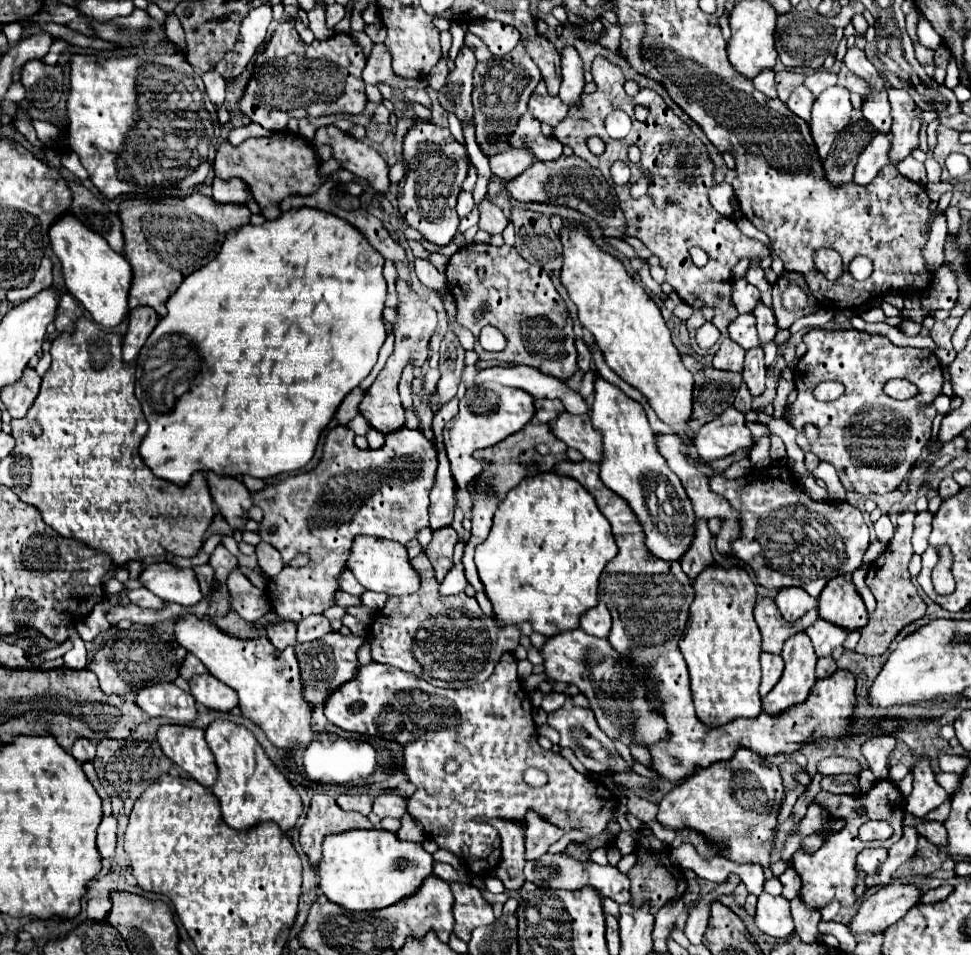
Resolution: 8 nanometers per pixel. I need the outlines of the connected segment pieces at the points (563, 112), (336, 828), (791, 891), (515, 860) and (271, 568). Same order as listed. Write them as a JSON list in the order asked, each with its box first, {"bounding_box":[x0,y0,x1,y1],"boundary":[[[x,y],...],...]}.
[{"bounding_box":[529,81,567,127],"boundary":[[[543,81],[535,87],[535,91],[529,97],[529,111],[533,113],[535,119],[539,119],[541,123],[549,123],[551,127],[555,127],[557,123],[561,123],[567,117],[567,105],[563,105],[559,101],[559,97],[553,97],[547,93],[547,87],[543,85]]]},{"bounding_box":[299,793,373,865],"boundary":[[[315,793],[309,803],[309,811],[307,811],[305,823],[301,827],[301,837],[299,837],[309,861],[313,865],[319,863],[321,841],[327,833],[341,833],[347,829],[373,829],[373,825],[361,813],[343,811],[333,801],[331,795]]]},{"bounding_box":[781,861,799,899],"boundary":[[[787,861],[787,869],[781,875],[781,883],[783,883],[783,895],[787,899],[793,899],[799,895],[799,877],[795,873],[795,869],[791,869],[791,863]]]},{"bounding_box":[477,819,525,891],"boundary":[[[477,819],[487,822],[501,835],[501,867],[497,867],[495,875],[503,881],[507,889],[517,891],[523,881],[523,865],[525,865],[525,825],[515,819]]]},{"bounding_box":[255,541,283,577],"boundary":[[[261,541],[261,543],[255,547],[255,551],[257,551],[259,567],[261,567],[261,571],[263,571],[265,575],[273,577],[275,573],[279,573],[279,569],[283,569],[283,561],[281,561],[281,557],[279,557],[279,551],[277,551],[275,547],[271,547],[269,543],[263,543],[263,541]]]}]

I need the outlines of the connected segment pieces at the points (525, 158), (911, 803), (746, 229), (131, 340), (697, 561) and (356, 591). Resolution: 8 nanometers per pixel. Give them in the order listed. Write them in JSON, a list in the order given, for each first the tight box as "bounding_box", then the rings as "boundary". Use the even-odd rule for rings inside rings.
[{"bounding_box":[489,147,535,179],"boundary":[[[529,147],[509,149],[505,153],[497,153],[495,157],[489,157],[491,173],[499,179],[513,179],[521,175],[525,169],[529,169],[535,163],[535,155]]]},{"bounding_box":[905,757,947,817],"boundary":[[[919,757],[919,761],[913,767],[913,791],[905,799],[905,809],[915,817],[925,817],[947,797],[947,791],[935,781],[929,757]]]},{"bounding_box":[733,210,772,247],"boundary":[[[740,210],[734,213],[733,219],[735,220],[737,226],[744,235],[747,235],[748,237],[753,239],[757,239],[766,244],[766,246],[771,247],[772,243],[767,235],[756,229]]]},{"bounding_box":[123,307,159,361],"boundary":[[[137,307],[129,311],[129,329],[123,339],[123,361],[133,361],[157,325],[159,315],[153,307]]]},{"bounding_box":[681,519,713,577],"boundary":[[[697,519],[695,521],[695,537],[693,537],[689,549],[681,557],[681,567],[689,577],[697,577],[703,571],[703,567],[713,563],[709,539],[711,539],[711,533],[707,529],[707,521]]]},{"bounding_box":[339,569,363,595],"boundary":[[[347,569],[339,575],[339,589],[347,591],[351,595],[361,595],[363,593],[363,587],[355,581],[355,577],[351,577],[351,573]]]}]

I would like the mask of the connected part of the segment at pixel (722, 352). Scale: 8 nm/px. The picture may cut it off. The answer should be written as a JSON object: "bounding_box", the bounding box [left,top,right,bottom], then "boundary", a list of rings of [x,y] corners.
{"bounding_box":[713,337,745,373],"boundary":[[[727,337],[721,341],[719,351],[713,357],[713,367],[723,369],[723,371],[741,373],[743,371],[743,357],[745,357],[745,349]]]}

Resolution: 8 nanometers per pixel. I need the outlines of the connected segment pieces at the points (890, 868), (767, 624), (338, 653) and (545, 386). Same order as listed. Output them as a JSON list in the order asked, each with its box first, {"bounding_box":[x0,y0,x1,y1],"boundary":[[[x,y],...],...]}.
[{"bounding_box":[865,827,919,887],"boundary":[[[905,827],[903,831],[903,837],[899,843],[895,843],[891,849],[889,849],[889,857],[887,861],[879,867],[879,875],[875,879],[867,877],[865,883],[867,887],[881,887],[881,885],[889,885],[891,883],[891,875],[895,869],[899,869],[909,857],[915,855],[917,851],[917,839],[919,839],[919,833],[915,831],[915,827]]]},{"bounding_box":[755,599,819,655],"boundary":[[[761,599],[755,607],[755,621],[762,635],[762,651],[780,655],[783,643],[799,631],[804,631],[819,618],[818,608],[807,612],[800,620],[789,623],[779,613],[773,599]]]},{"bounding_box":[297,631,361,705],"boundary":[[[331,631],[327,635],[323,635],[321,639],[309,641],[309,643],[301,643],[297,647],[297,659],[299,659],[299,667],[301,667],[301,677],[303,677],[303,685],[305,685],[305,697],[307,701],[311,701],[311,705],[323,705],[323,701],[327,699],[327,693],[331,693],[331,689],[337,689],[343,681],[349,681],[351,677],[355,677],[359,661],[357,661],[357,649],[361,645],[361,637],[355,635],[341,635],[339,631]]]},{"bounding_box":[477,365,587,413],"boundary":[[[495,365],[495,367],[483,369],[477,375],[477,383],[485,383],[485,381],[495,381],[505,387],[523,389],[523,391],[531,393],[535,399],[537,397],[561,399],[569,413],[587,413],[587,403],[581,399],[579,393],[571,391],[567,385],[559,383],[557,379],[547,377],[527,365],[517,365],[517,367]]]}]

